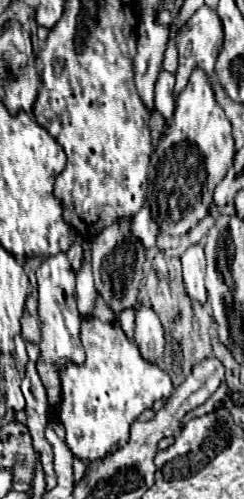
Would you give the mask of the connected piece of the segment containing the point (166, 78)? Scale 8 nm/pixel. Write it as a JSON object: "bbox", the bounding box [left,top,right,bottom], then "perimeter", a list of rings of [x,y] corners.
{"bbox":[155,71,175,123],"perimeter":[[[161,71],[157,85],[155,85],[155,111],[159,111],[163,115],[165,123],[169,123],[175,113],[173,85],[175,85],[175,77],[169,75],[167,71]]]}

